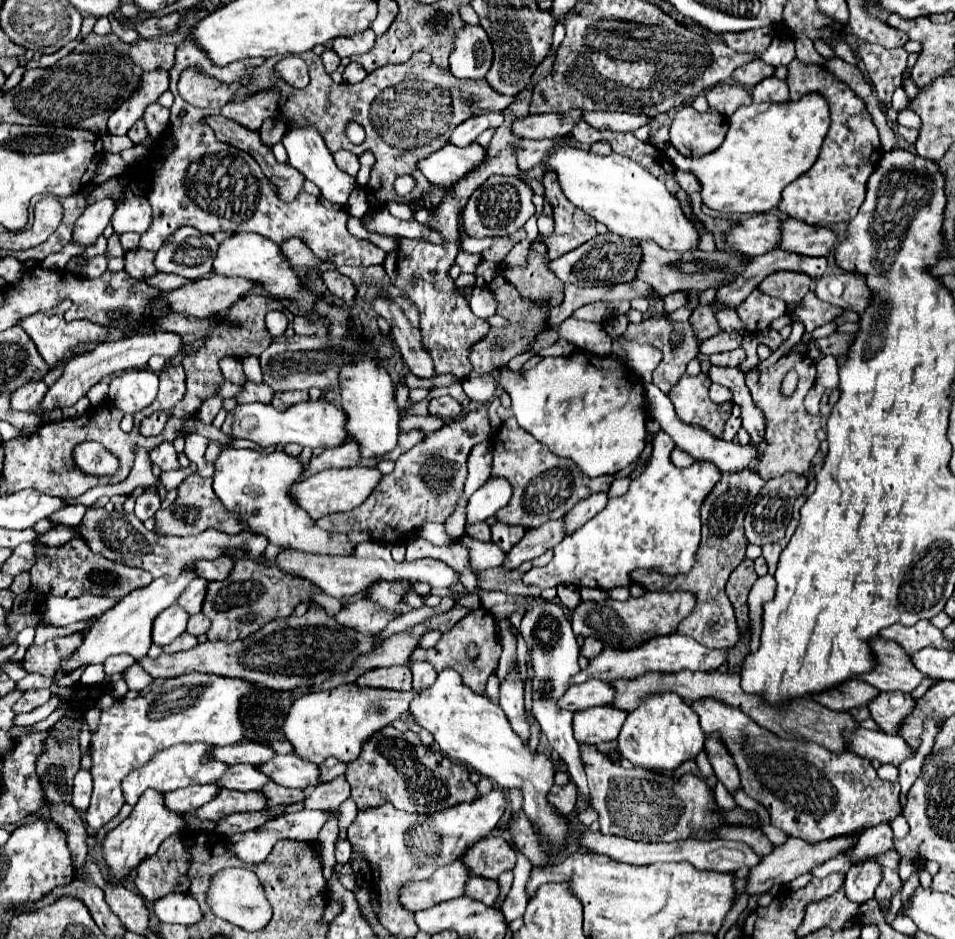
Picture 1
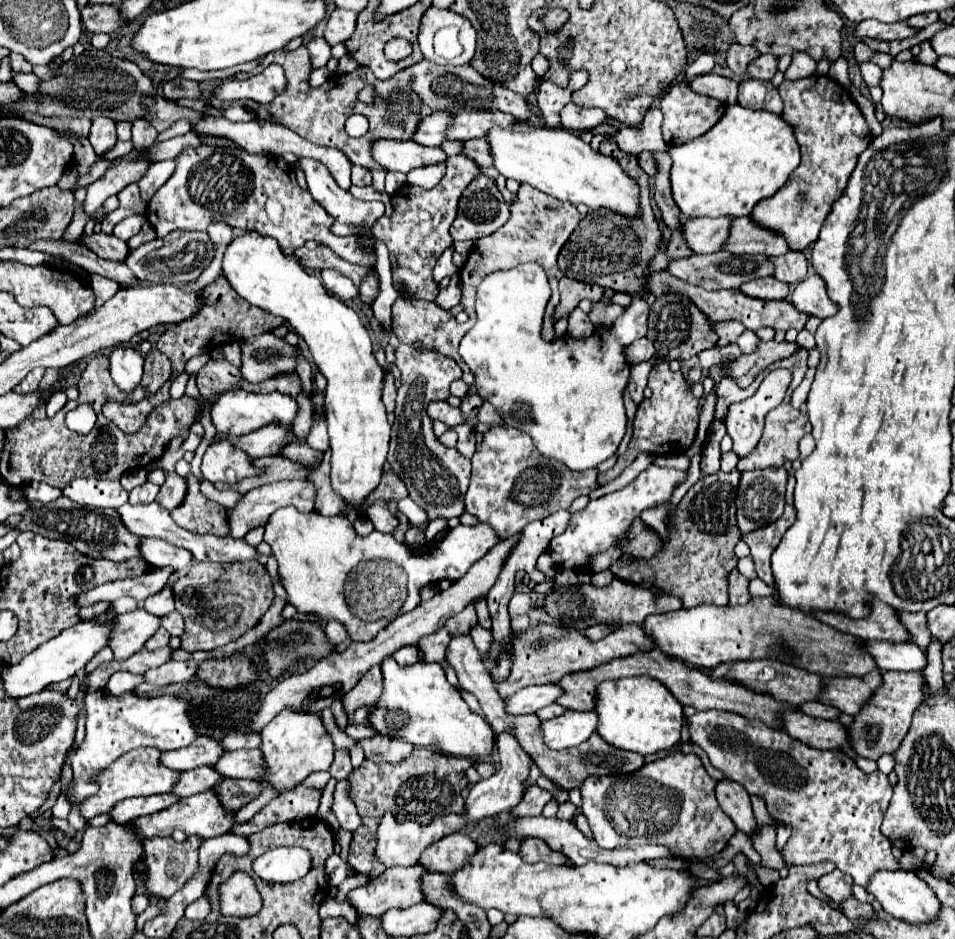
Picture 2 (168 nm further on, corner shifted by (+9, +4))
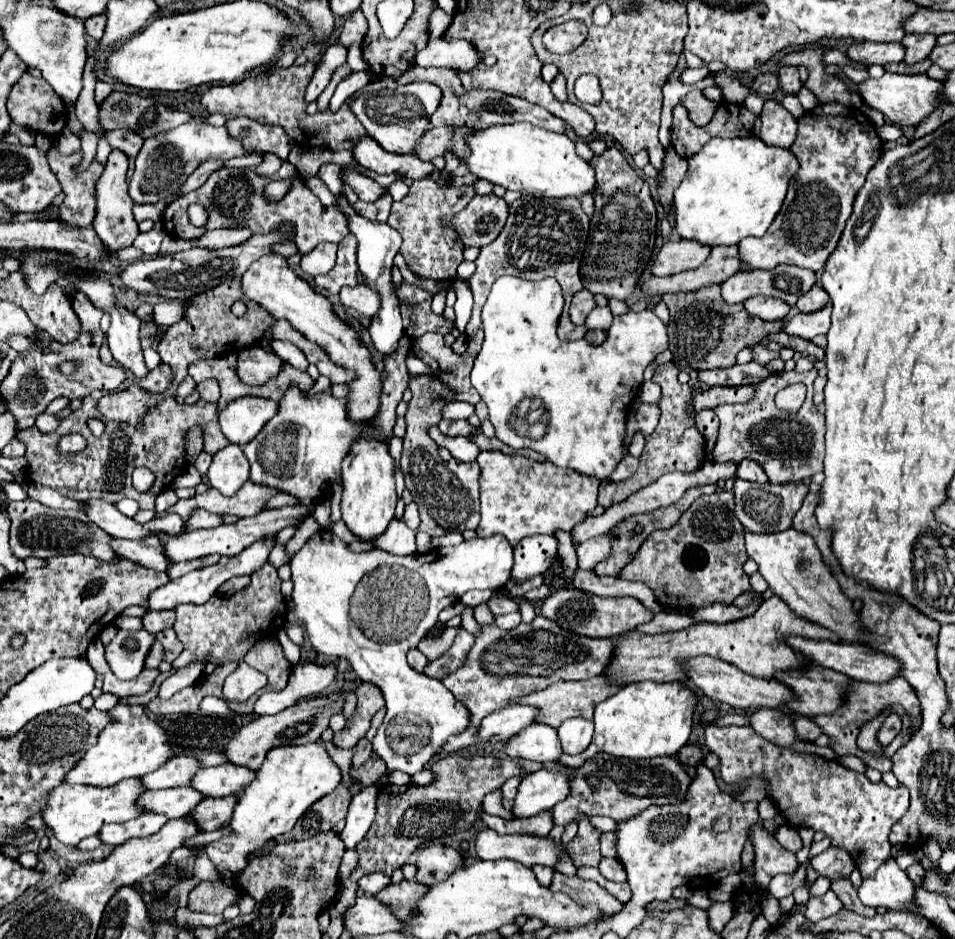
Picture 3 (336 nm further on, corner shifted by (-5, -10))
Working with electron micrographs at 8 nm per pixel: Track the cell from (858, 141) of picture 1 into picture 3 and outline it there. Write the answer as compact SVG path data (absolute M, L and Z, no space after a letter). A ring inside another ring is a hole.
M830 101L816 105L798 119L798 135L790 151L798 157L800 171L792 179L784 207L766 235L740 241L740 259L744 259L740 271L774 269L780 263L820 271L838 245L856 193L882 155L882 139L874 123L858 109Z

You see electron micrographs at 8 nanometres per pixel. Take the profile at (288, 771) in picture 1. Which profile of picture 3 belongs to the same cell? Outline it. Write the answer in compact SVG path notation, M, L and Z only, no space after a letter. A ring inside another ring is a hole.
M218 765L206 767L196 773L192 779L192 787L204 791L206 797L226 797L238 791L244 791L256 779L256 771L242 765Z

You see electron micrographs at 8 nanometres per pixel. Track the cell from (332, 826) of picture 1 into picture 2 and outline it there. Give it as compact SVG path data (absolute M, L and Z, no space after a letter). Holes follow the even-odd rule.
M316 772L312 773L303 782L304 785L313 786L314 789L323 789L330 780L329 772Z

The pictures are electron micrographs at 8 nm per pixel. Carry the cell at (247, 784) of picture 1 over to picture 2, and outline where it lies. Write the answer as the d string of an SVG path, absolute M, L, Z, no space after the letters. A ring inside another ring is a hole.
M198 767L198 769L184 771L182 777L178 779L178 785L174 785L170 793L174 793L176 797L190 797L190 795L212 789L218 781L222 781L220 773L216 773L210 767Z

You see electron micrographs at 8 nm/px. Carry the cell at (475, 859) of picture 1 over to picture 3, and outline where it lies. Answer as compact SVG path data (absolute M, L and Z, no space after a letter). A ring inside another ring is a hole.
M430 845L420 851L416 865L418 865L416 881L424 885L434 885L446 881L454 871L464 867L464 855L452 847Z

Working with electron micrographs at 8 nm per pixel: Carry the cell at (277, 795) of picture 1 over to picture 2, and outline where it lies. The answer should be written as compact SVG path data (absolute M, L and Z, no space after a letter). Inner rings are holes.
M222 779L222 785L216 785L214 793L218 793L218 801L222 801L224 809L238 811L262 793L262 785L250 779Z

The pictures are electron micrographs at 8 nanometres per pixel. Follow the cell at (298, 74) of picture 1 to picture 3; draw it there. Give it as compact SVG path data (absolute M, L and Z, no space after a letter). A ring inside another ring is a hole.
M284 161L280 171L274 173L272 177L262 177L254 169L220 167L218 171L214 171L208 177L208 181L202 187L172 201L164 211L164 229L172 237L180 237L180 239L196 239L196 237L202 237L206 231L220 229L220 227L226 227L226 229L248 227L254 235L266 235L270 231L278 231L280 225L286 225L286 223L292 225L294 239L290 239L290 241L294 241L294 245L298 247L300 257L308 255L320 243L326 243L326 241L338 243L348 233L344 217L338 211L334 211L334 207L324 207L320 203L320 199L316 195L312 195L312 191L302 183L296 165L292 165L290 161ZM278 179L290 179L292 181L290 191L280 201L266 201L264 187ZM192 203L206 207L208 221L204 227L196 227L190 223L188 207Z

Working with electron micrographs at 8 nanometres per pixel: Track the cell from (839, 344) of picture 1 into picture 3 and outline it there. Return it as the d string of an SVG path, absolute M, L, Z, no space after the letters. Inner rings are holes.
M758 383L746 385L746 387L724 387L724 385L714 385L708 389L702 389L692 397L692 409L702 411L702 409L714 409L724 403L746 403L752 401L756 395Z

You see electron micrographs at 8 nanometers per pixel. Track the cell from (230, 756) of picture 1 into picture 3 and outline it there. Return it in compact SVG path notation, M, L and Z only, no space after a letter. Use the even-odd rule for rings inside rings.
M178 755L170 759L160 771L152 771L142 777L146 789L166 789L166 787L180 787L192 783L192 777L202 769L200 761L188 755Z

